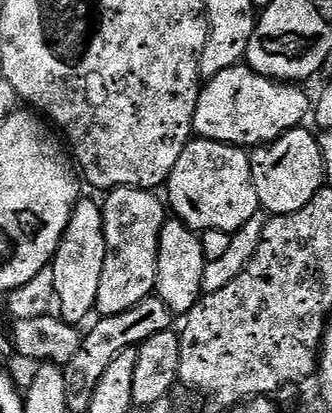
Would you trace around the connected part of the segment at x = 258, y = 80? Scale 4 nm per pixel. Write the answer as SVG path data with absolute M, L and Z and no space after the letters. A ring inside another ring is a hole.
M247 65L231 67L201 86L192 130L215 143L228 143L241 149L269 143L309 118L310 95L308 99L300 87L303 86L292 81L267 79Z

